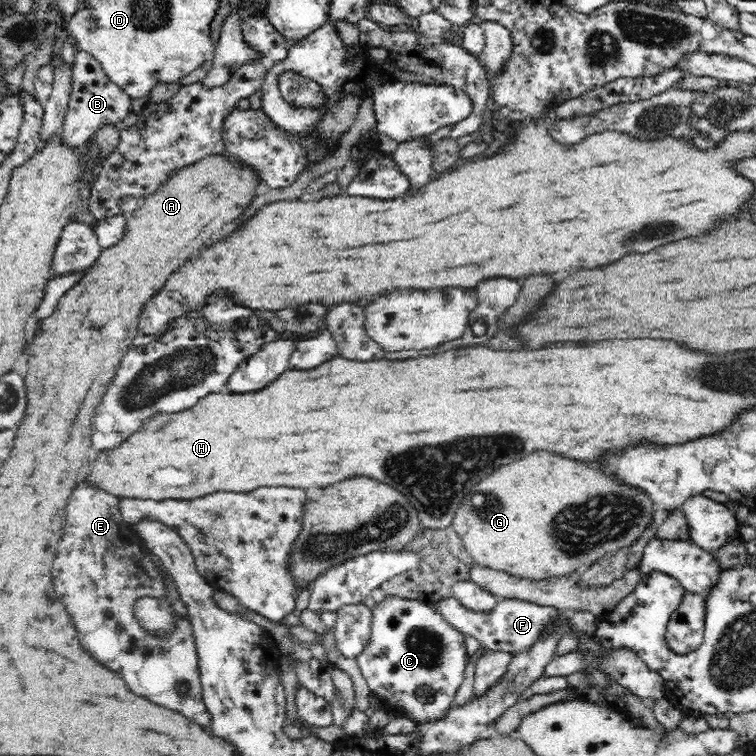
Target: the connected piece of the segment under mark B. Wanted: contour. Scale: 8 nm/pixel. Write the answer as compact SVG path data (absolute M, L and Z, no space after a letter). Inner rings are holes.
M76 49L72 55L70 73L73 92L69 95L62 128L56 139L66 150L76 150L86 139L92 139L104 126L115 125L120 120L124 120L131 113L132 108L131 98L111 82L100 61L92 54Z

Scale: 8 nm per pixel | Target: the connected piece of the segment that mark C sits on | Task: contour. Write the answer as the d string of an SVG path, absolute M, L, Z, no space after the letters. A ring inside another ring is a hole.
M398 596L384 597L370 609L370 614L366 642L354 657L369 688L386 697L386 701L390 701L392 705L406 709L406 713L414 715L414 719L435 719L447 713L452 695L463 681L467 665L472 659L466 648L467 635L450 623L438 606L419 600ZM381 648L388 649L386 656L379 652Z

